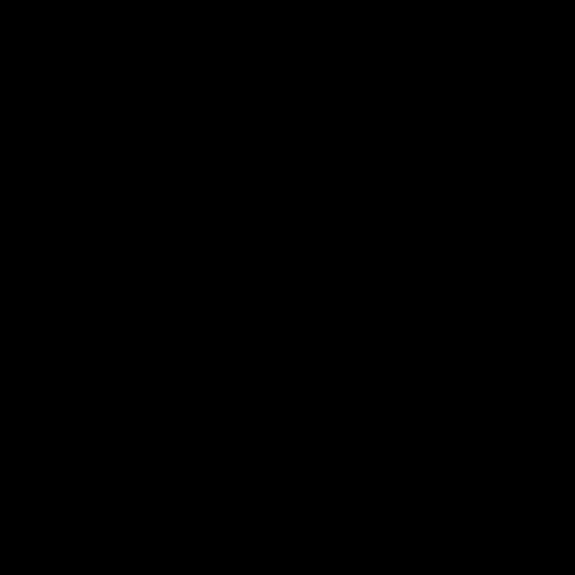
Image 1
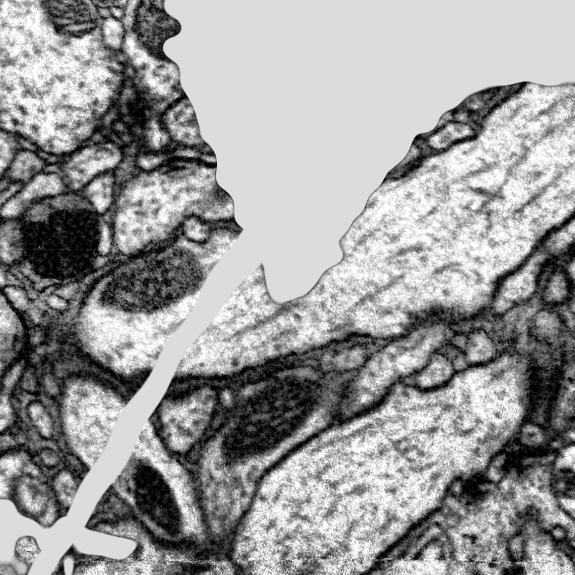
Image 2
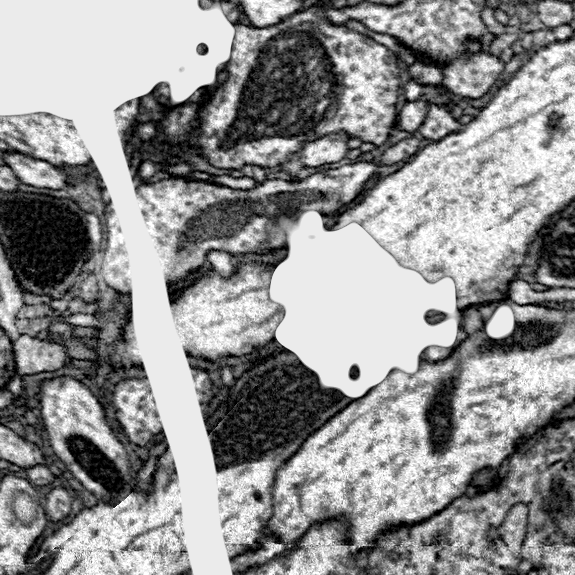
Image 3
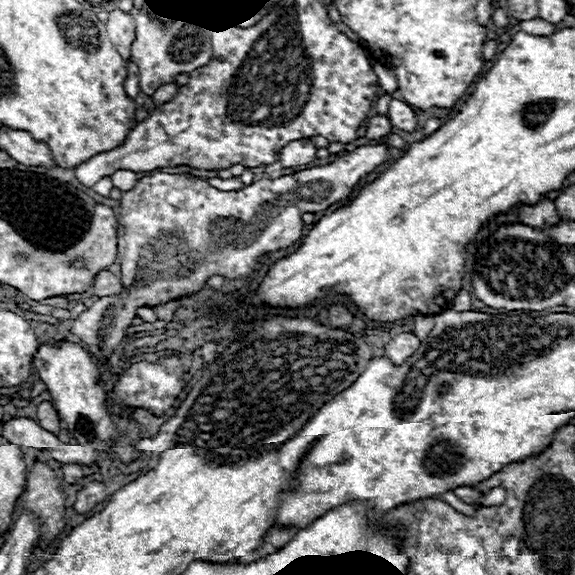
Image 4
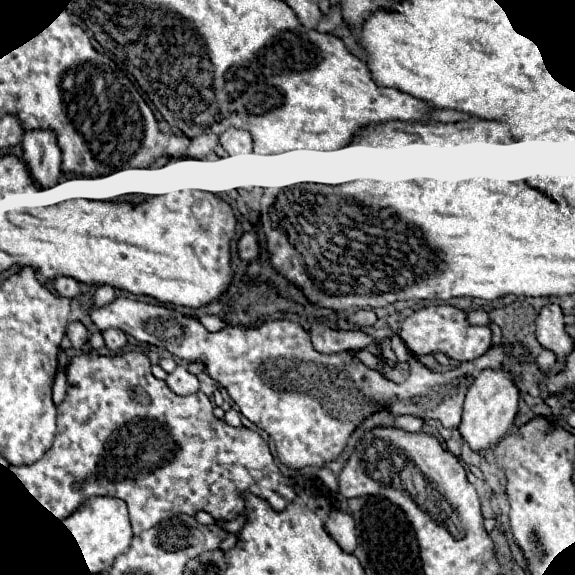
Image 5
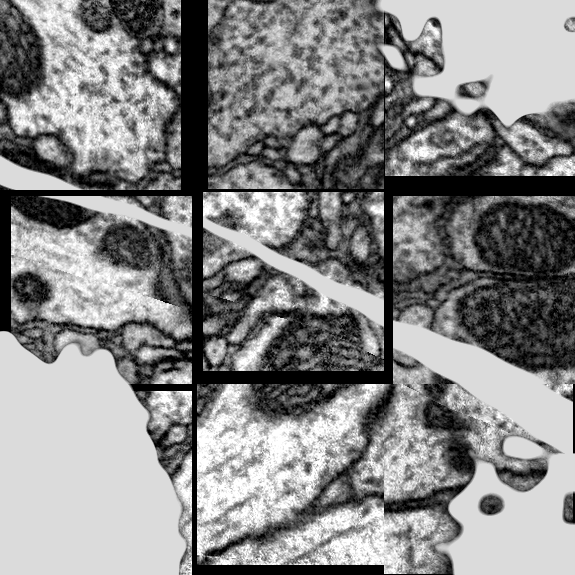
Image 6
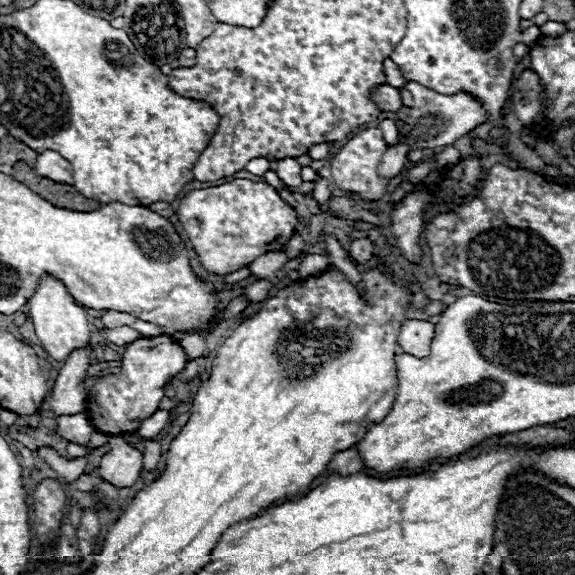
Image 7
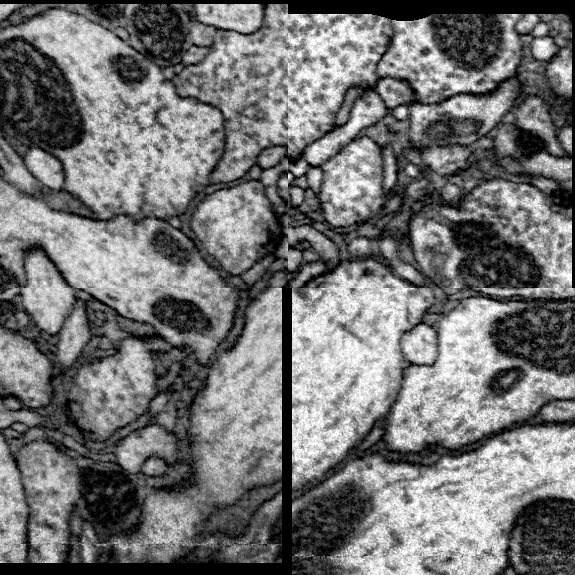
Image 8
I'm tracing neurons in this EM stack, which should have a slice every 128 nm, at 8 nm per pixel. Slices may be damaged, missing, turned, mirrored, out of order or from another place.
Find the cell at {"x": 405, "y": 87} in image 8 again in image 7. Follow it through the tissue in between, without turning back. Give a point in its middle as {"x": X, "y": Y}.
{"x": 394, "y": 79}

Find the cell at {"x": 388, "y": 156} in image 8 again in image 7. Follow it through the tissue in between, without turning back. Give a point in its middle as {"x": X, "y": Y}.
{"x": 390, "y": 130}

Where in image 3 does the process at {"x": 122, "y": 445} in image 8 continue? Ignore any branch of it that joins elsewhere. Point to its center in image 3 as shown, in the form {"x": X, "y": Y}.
{"x": 6, "y": 445}

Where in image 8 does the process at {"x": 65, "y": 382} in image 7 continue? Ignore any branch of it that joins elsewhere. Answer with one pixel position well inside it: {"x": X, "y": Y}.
{"x": 73, "y": 339}

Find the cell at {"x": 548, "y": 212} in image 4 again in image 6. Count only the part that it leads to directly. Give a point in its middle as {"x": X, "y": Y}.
{"x": 536, "y": 149}

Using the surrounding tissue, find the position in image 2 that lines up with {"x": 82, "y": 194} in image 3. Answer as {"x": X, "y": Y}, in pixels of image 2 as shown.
{"x": 94, "y": 176}

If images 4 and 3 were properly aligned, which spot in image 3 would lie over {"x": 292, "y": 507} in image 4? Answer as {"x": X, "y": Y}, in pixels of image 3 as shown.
{"x": 303, "y": 496}

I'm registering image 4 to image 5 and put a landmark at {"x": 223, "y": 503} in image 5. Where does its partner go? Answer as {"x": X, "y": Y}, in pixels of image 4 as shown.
{"x": 172, "y": 100}

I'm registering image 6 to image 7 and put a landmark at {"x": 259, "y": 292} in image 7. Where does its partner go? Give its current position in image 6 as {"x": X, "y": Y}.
{"x": 252, "y": 283}

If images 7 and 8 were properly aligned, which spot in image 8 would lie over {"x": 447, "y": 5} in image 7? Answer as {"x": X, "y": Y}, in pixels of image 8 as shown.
{"x": 444, "y": 19}

